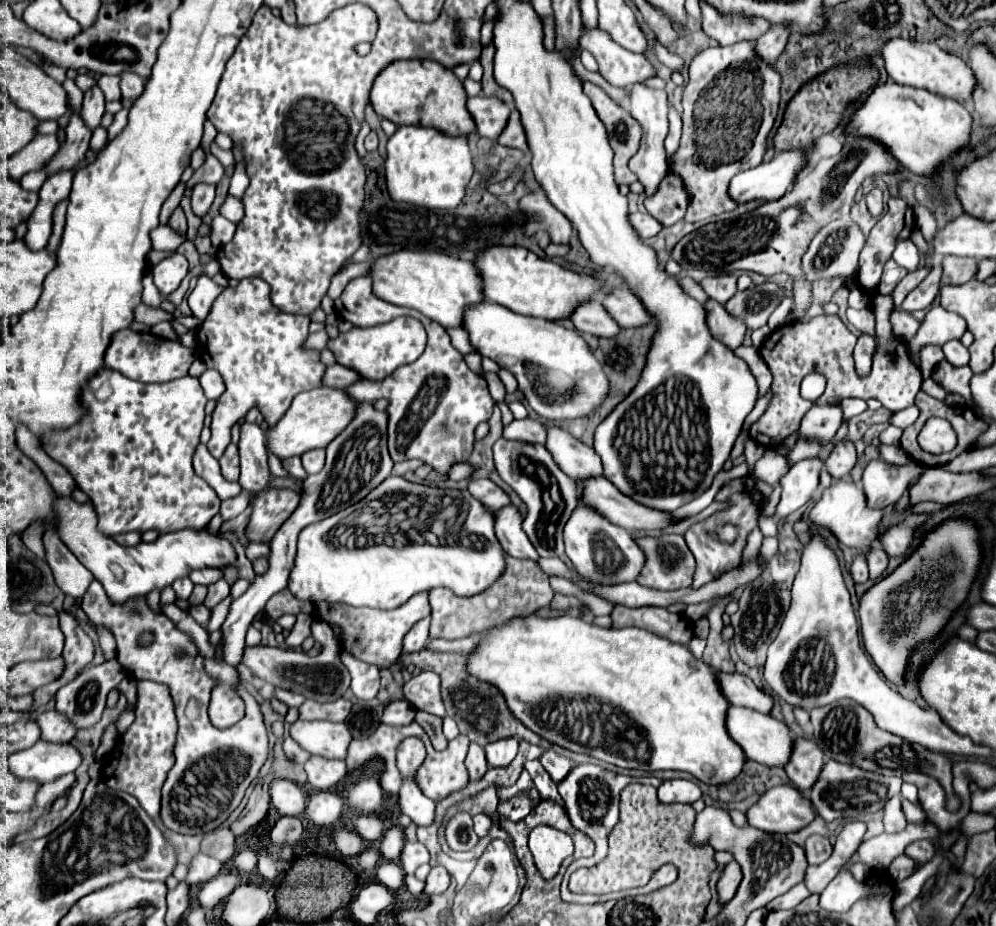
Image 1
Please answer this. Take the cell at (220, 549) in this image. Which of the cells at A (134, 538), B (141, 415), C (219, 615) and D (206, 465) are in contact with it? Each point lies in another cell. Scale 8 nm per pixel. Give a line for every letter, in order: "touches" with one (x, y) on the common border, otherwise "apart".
A: touches (125, 545)
B: touches (96, 521)
C: apart
D: apart

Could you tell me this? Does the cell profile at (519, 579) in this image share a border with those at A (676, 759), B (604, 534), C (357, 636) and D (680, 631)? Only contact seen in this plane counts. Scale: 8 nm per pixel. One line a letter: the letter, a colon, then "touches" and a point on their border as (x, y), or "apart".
A: touches (505, 623)
B: apart
C: touches (429, 603)
D: apart

